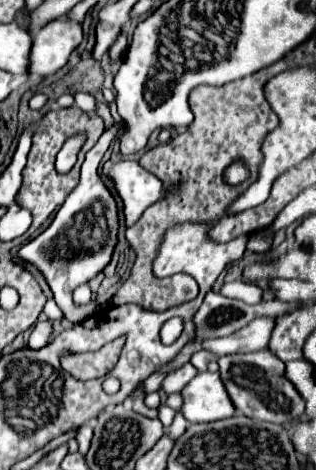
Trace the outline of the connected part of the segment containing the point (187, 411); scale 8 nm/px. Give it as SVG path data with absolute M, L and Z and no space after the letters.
M199 373L183 387L183 415L189 423L219 421L235 415L235 405L231 403L219 373Z

